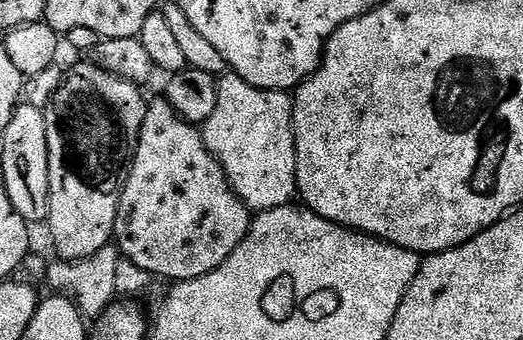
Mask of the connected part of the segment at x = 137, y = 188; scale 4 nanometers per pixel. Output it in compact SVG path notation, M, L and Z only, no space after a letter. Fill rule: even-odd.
M158 98L154 104L152 101L145 109L143 128L139 134L139 142L137 143L137 152L133 155L132 164L129 165L129 176L125 180L125 189L121 191L121 201L119 202L119 210L117 211L115 244L122 257L128 263L139 266L141 272L148 272L150 277L157 278L157 276L162 276L163 279L169 280L168 282L203 278L203 274L211 274L211 270L215 270L219 266L223 266L223 262L227 262L231 250L235 250L235 246L239 246L243 242L245 235L249 233L250 223L251 209L233 193L233 188L225 176L223 166L213 157L211 150L207 150L204 135L194 125L188 124L185 120L181 119L172 106L169 105L168 100Z

